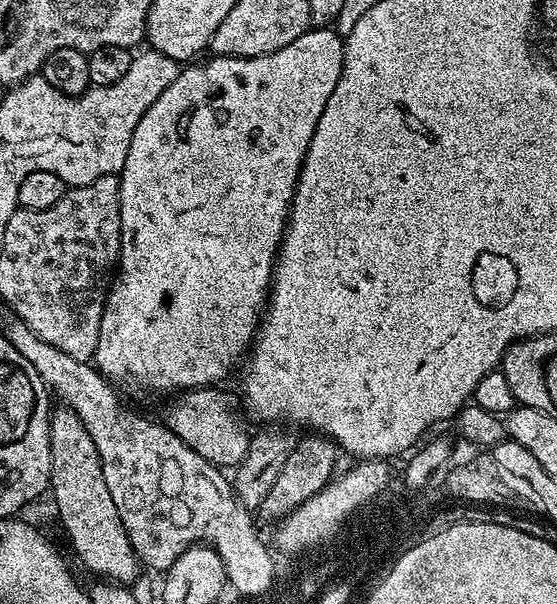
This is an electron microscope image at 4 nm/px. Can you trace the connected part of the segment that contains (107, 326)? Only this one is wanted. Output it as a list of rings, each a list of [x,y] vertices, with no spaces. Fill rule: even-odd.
[[[313,26],[307,32],[303,32],[294,42],[290,42],[290,46],[282,46],[282,50],[274,50],[270,54],[262,54],[261,56],[213,55],[211,59],[201,59],[199,62],[192,62],[181,67],[178,78],[174,78],[174,82],[170,82],[170,86],[166,86],[166,90],[162,90],[162,94],[158,94],[154,106],[150,106],[146,110],[146,114],[142,114],[142,120],[138,122],[138,126],[134,126],[134,138],[130,138],[130,150],[126,154],[124,168],[118,174],[120,177],[120,258],[114,279],[108,289],[108,297],[104,303],[102,326],[98,334],[98,346],[94,357],[94,367],[112,382],[121,380],[122,383],[133,384],[136,388],[153,388],[156,392],[176,394],[181,390],[190,388],[207,388],[219,385],[224,382],[220,380],[226,379],[231,374],[232,367],[236,363],[236,367],[241,363],[242,357],[249,351],[256,330],[260,327],[260,321],[266,311],[266,301],[272,283],[272,269],[276,262],[276,253],[280,251],[280,243],[284,241],[284,228],[288,224],[288,212],[292,209],[292,199],[296,196],[296,183],[300,177],[300,164],[304,160],[304,149],[310,146],[310,138],[314,138],[314,126],[318,126],[318,118],[322,118],[322,110],[326,110],[326,102],[330,98],[330,94],[334,94],[334,86],[338,86],[338,78],[342,74],[344,37],[335,27]],[[192,152],[232,152],[232,156],[192,156]]]

